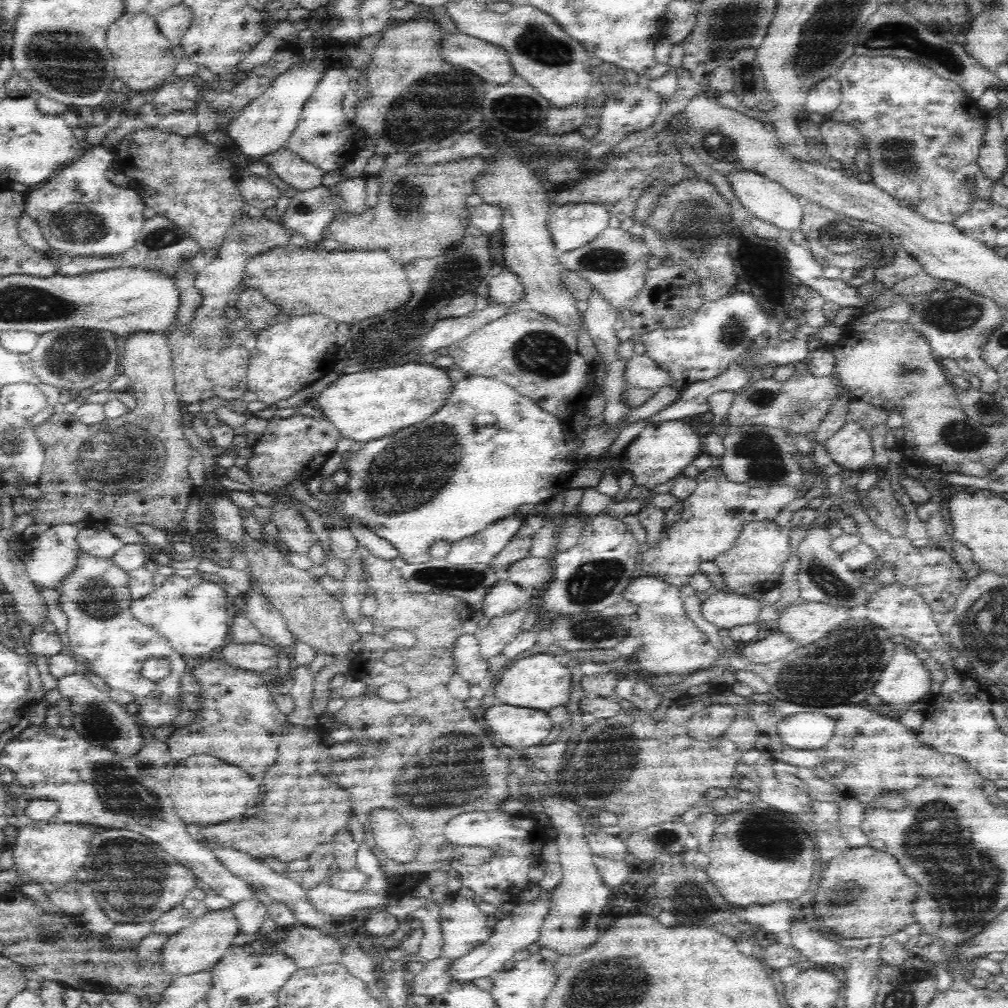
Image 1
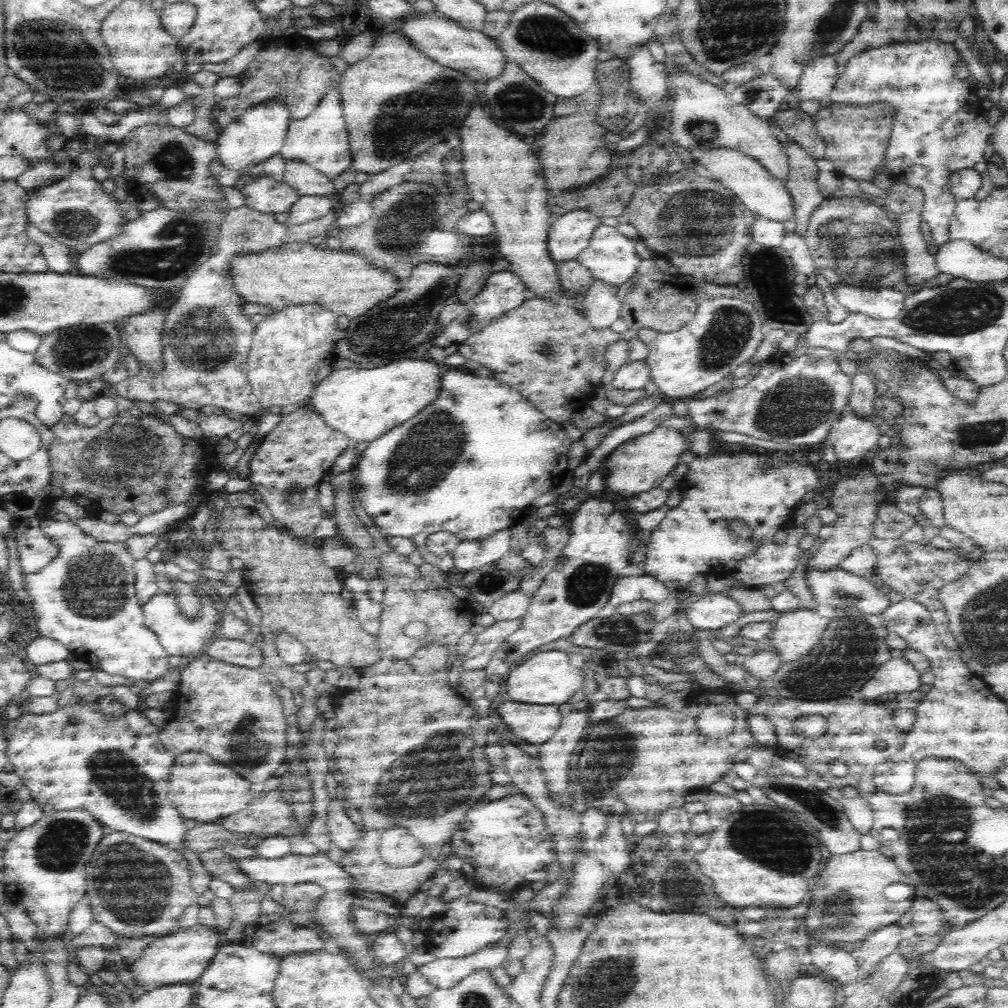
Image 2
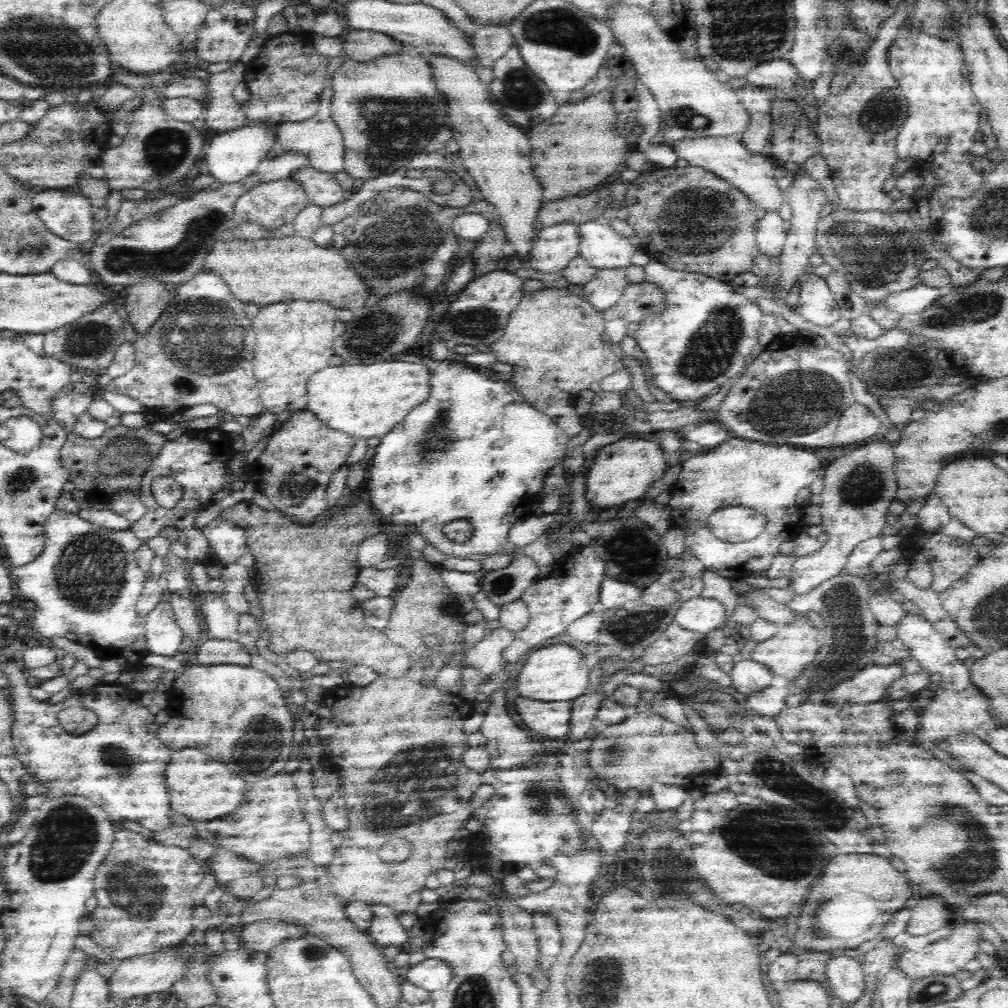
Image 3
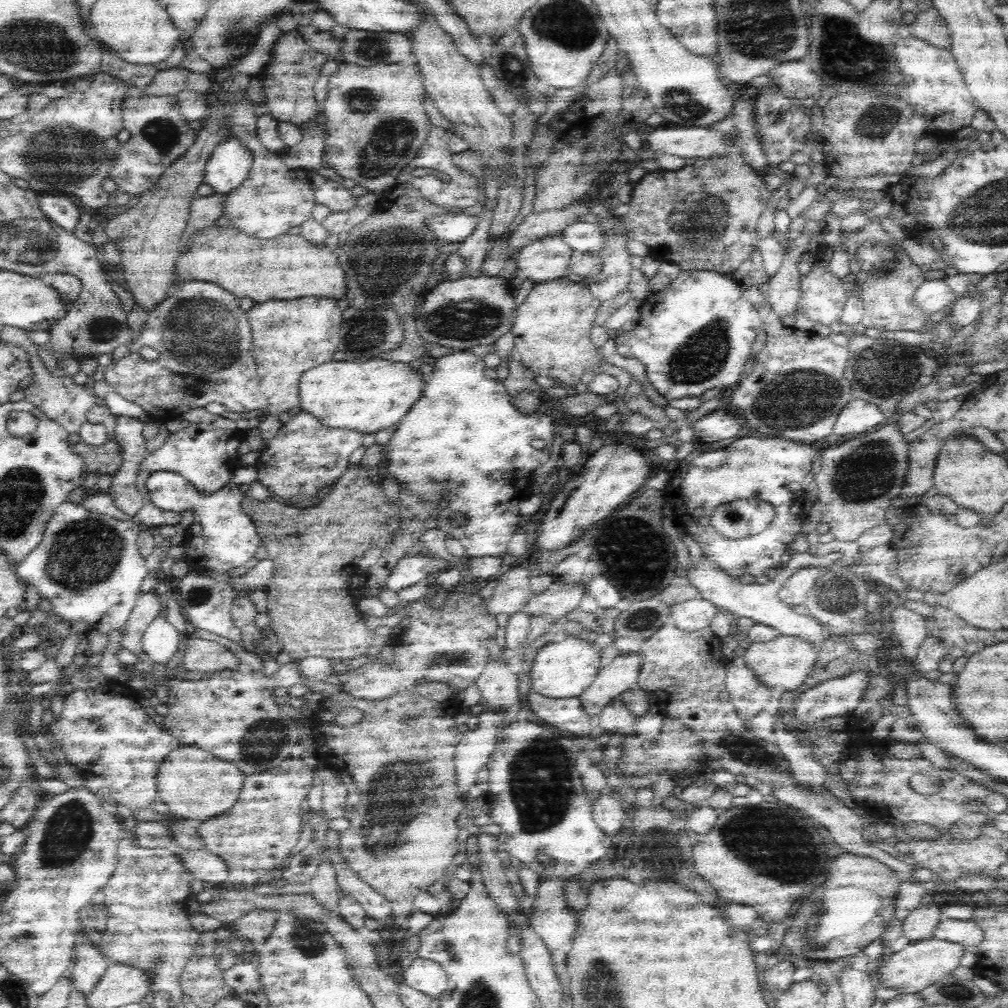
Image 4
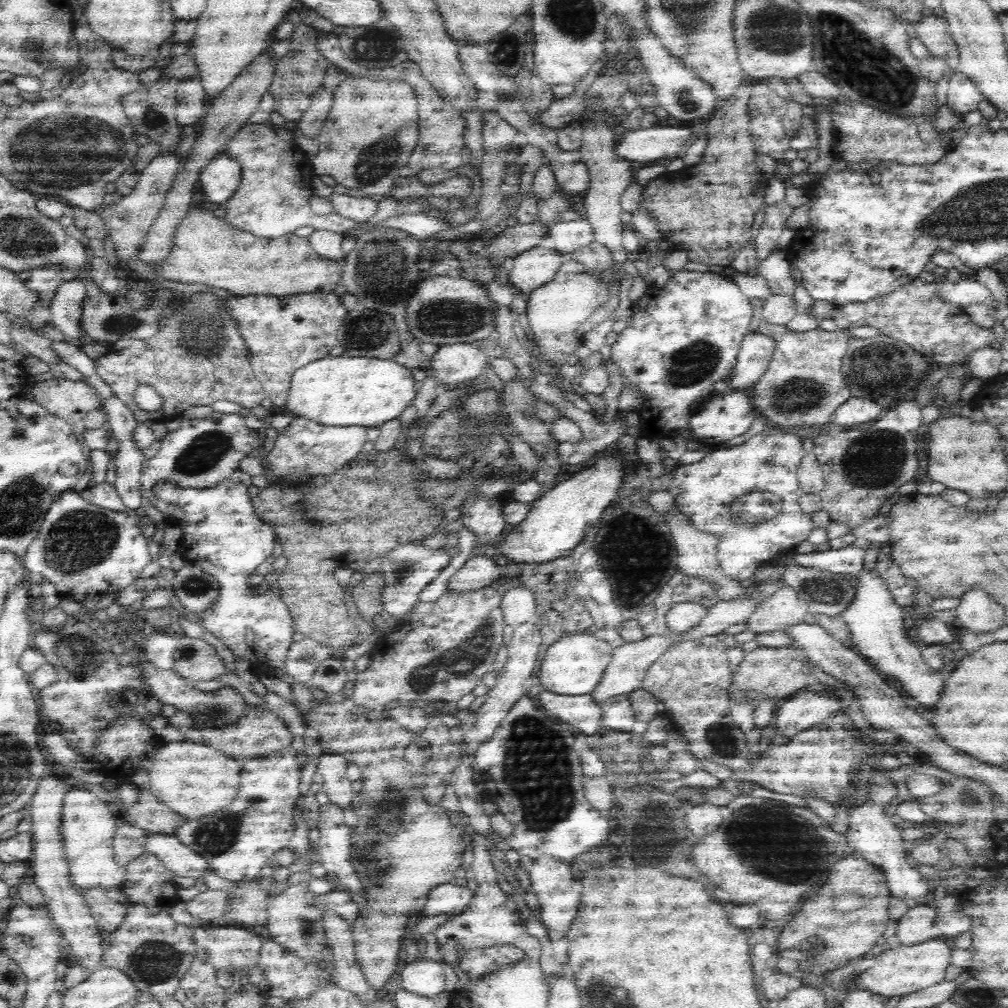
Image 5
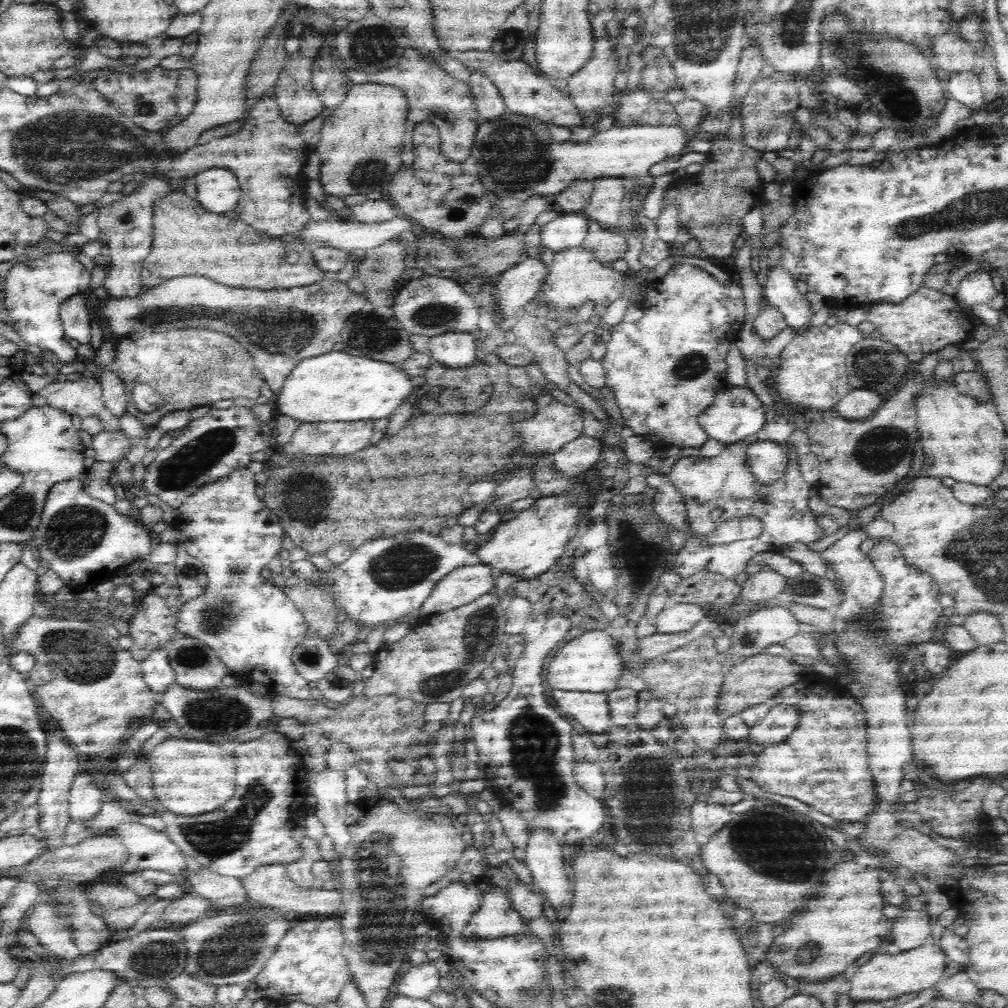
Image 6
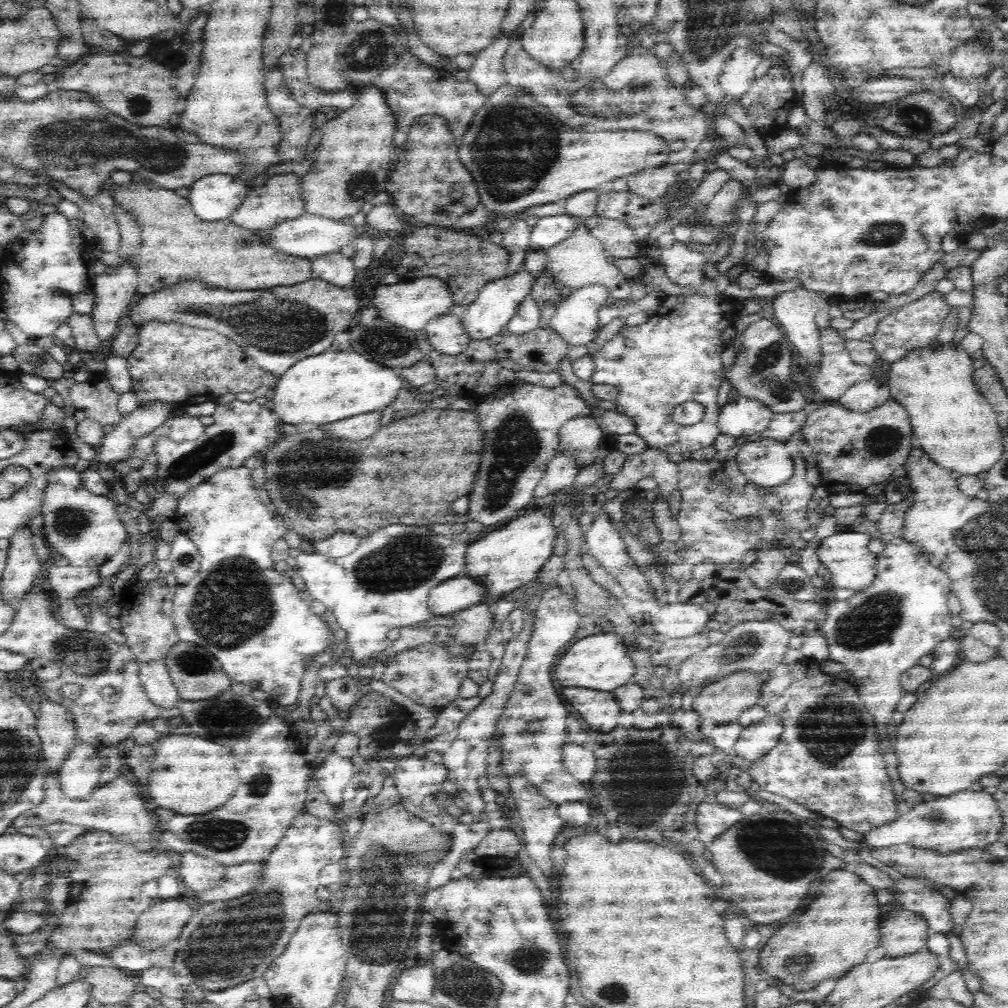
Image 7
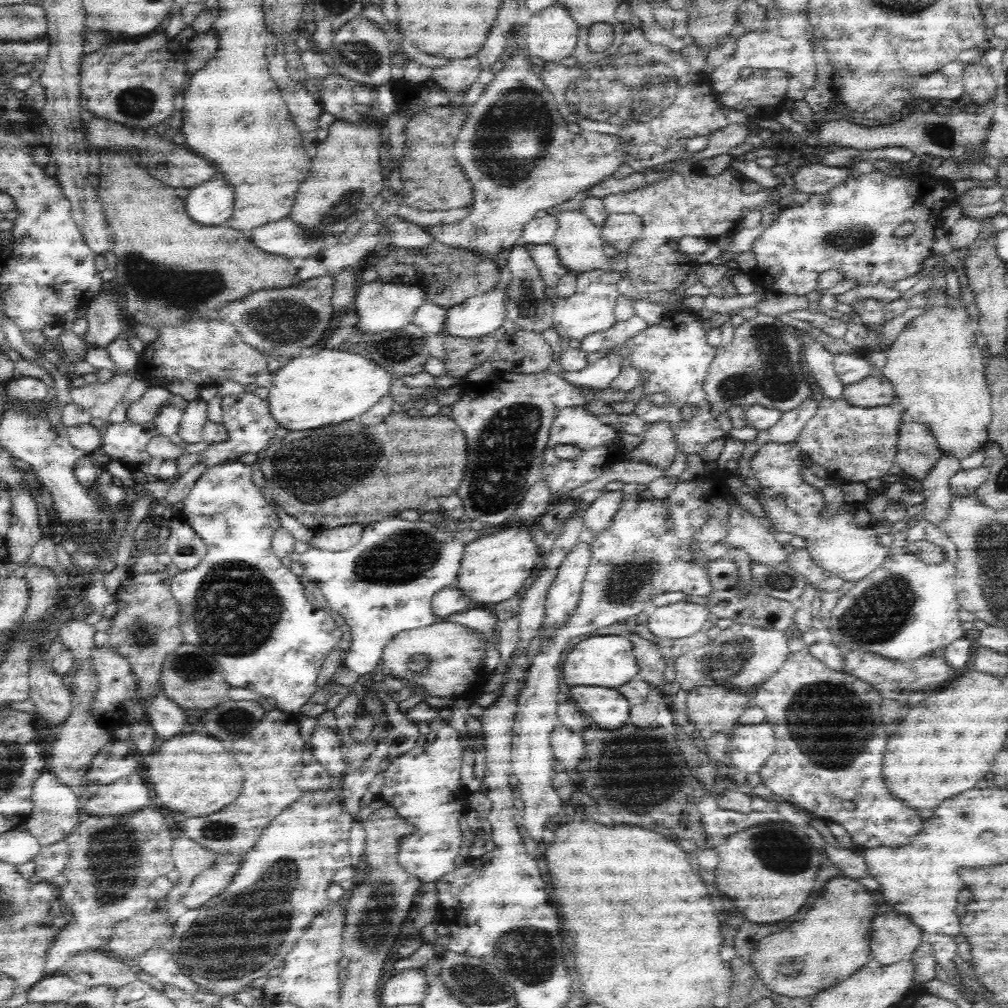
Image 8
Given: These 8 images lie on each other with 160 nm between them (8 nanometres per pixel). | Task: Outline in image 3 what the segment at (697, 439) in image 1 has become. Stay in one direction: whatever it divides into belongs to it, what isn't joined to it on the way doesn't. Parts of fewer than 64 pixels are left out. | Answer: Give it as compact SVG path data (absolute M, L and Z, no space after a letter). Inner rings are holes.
M641 435L638 439L624 438L606 446L598 454L587 476L586 500L594 506L618 506L645 497L648 490L662 480L668 468L664 451L652 435Z

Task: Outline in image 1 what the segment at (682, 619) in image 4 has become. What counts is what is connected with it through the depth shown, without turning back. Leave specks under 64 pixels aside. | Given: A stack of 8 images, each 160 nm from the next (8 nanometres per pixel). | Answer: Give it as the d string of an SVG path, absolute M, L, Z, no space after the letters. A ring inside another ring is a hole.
M712 593L702 604L702 614L718 628L756 624L760 620L762 599L736 593Z

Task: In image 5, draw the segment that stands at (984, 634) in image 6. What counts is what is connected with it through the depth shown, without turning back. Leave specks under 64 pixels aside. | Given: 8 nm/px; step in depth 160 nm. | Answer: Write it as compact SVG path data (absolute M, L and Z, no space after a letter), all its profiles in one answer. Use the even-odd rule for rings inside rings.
M972 588L957 599L955 625L972 632L992 632L1005 625L1005 606L985 590Z

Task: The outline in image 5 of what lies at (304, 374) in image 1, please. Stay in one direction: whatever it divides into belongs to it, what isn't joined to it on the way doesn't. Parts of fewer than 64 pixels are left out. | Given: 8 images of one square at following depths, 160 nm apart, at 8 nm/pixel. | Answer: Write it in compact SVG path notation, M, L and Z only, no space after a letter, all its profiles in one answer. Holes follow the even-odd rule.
M334 292L293 294L285 297L248 295L224 299L231 308L231 315L237 318L240 334L249 350L253 373L264 389L265 398L271 400L273 408L284 408L288 402L293 374L312 360L326 358L330 350L338 344L337 330L344 322L346 307Z

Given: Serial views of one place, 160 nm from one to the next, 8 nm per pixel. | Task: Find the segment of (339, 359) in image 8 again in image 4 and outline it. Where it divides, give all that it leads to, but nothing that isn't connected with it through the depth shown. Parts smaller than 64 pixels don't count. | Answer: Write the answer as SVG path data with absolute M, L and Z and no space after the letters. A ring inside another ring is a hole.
M328 362L307 370L299 380L300 408L321 424L338 430L378 433L397 426L422 396L423 374L402 362Z

